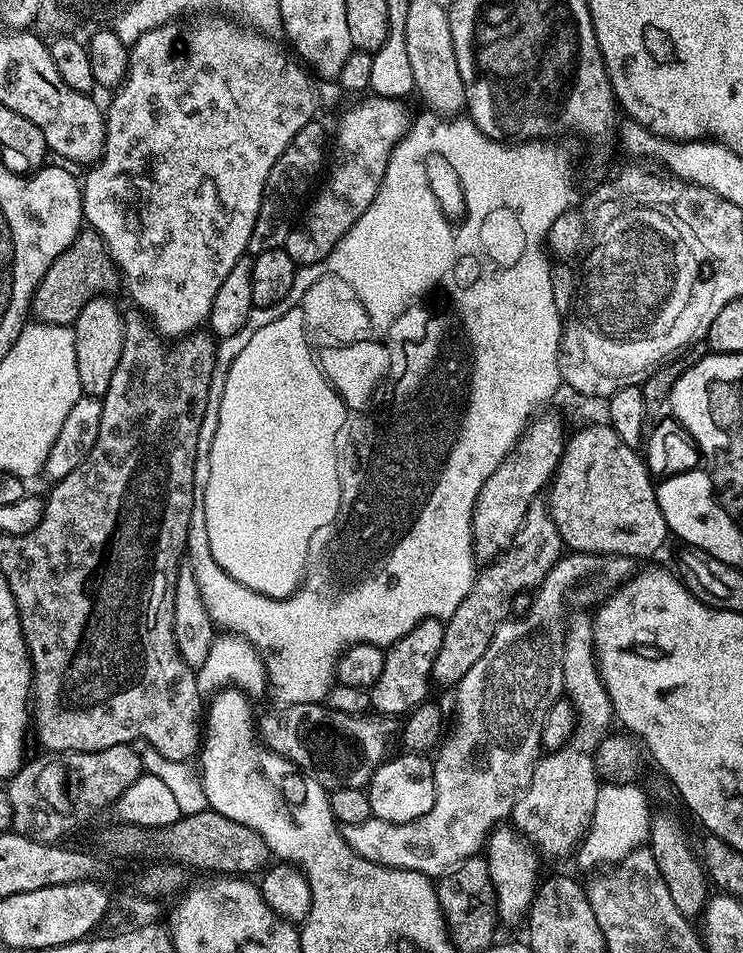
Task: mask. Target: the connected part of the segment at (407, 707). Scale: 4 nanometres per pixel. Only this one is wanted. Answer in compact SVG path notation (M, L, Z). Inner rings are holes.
M423 620L414 626L414 630L387 645L382 674L378 674L378 682L370 689L370 704L377 713L400 718L429 699L434 658L438 658L438 650L442 650L443 637L441 621Z

